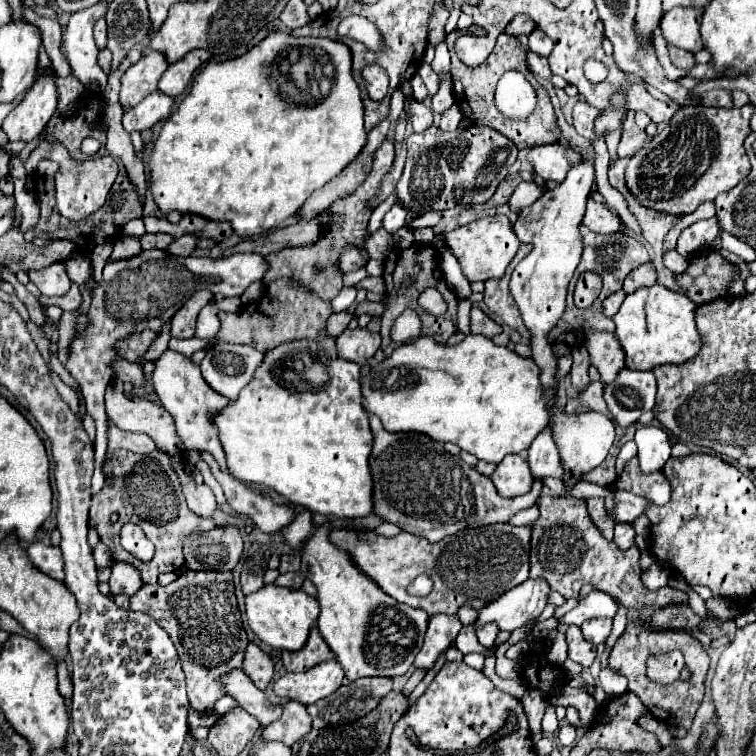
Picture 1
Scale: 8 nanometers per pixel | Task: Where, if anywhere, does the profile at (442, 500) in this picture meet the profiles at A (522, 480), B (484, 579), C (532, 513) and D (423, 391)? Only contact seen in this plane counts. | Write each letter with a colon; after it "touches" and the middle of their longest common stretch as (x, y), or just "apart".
A: touches (509, 496)
B: touches (453, 534)
C: touches (521, 510)
D: touches (403, 431)

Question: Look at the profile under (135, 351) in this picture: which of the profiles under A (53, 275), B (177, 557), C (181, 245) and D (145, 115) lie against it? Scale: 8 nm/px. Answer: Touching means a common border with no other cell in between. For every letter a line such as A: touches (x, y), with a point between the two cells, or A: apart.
A: apart
B: apart
C: apart
D: apart

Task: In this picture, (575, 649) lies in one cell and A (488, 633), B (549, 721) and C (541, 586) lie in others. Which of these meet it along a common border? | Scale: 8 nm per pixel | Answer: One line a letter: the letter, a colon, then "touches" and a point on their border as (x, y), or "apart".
A: apart
B: apart
C: apart

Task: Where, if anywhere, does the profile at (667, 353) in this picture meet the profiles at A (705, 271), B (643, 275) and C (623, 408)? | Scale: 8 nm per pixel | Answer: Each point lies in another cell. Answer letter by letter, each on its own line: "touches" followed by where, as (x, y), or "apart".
A: touches (688, 297)
B: touches (641, 286)
C: touches (637, 370)

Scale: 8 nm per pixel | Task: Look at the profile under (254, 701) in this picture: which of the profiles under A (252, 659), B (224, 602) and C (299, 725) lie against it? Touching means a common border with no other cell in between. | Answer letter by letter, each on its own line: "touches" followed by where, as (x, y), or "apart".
A: touches (251, 680)
B: touches (224, 677)
C: touches (278, 717)

